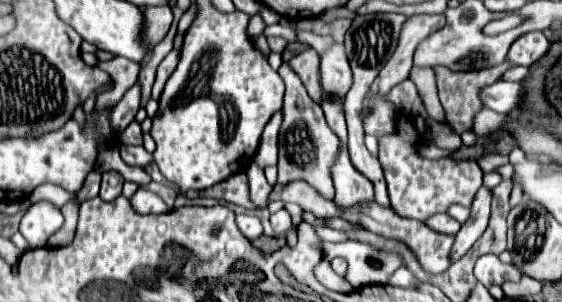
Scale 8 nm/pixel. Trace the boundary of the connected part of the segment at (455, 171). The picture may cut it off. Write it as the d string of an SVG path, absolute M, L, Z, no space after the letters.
M400 116L396 122L396 130L392 134L384 134L378 138L378 158L384 170L384 178L388 184L390 204L398 216L414 218L426 222L432 214L446 212L450 204L470 206L474 200L474 192L482 186L482 170L476 160L428 160L418 152L422 144L422 134L416 130L412 118Z

